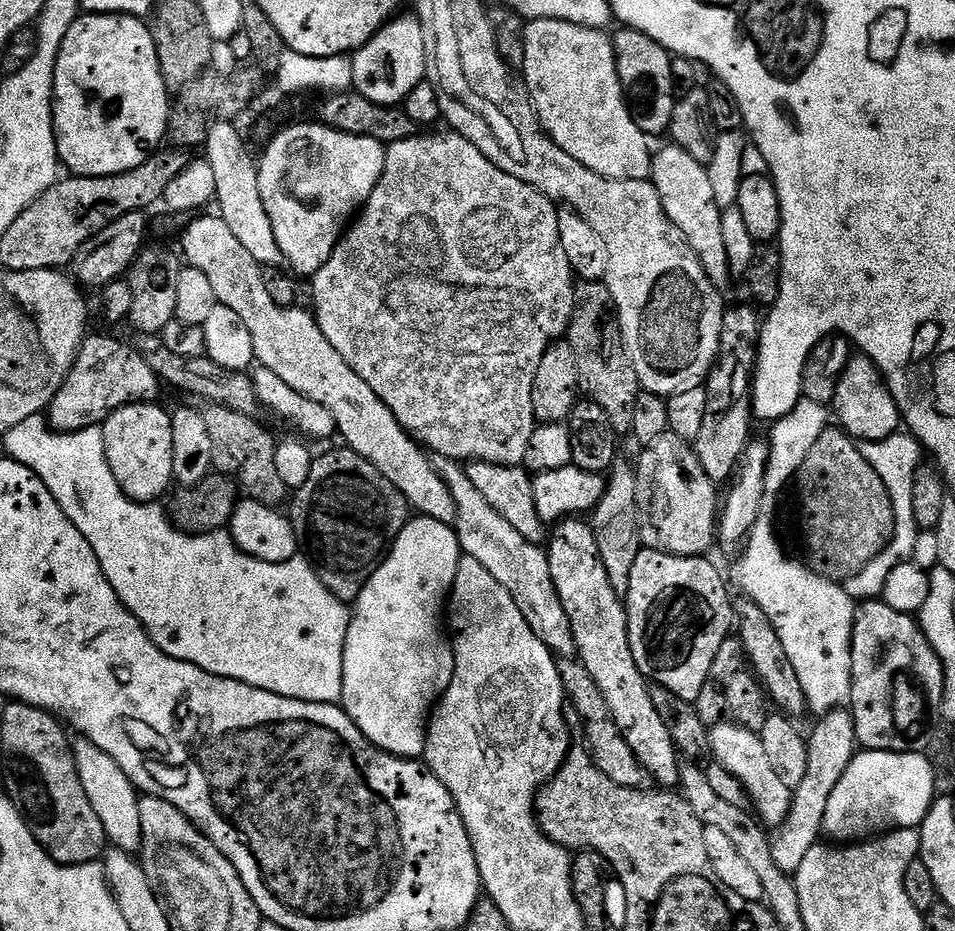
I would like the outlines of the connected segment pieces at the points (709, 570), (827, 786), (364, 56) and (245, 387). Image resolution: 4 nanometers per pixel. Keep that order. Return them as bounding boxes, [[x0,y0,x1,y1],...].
[[626,547,734,702],[770,711,858,874],[351,15,428,105],[134,334,257,415]]

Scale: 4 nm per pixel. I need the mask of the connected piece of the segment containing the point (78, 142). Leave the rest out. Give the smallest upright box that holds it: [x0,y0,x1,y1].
[52,14,170,176]

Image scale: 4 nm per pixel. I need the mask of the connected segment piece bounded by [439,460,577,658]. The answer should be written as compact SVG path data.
M444 460L439 465L440 477L446 482L448 489L454 494L456 502L456 537L460 540L463 555L474 558L510 590L510 598L518 602L518 610L522 610L522 618L530 622L530 630L542 638L549 650L560 658L572 658L577 655L574 634L570 626L570 618L566 610L562 610L562 602L558 598L558 590L554 586L554 578L550 578L550 562L547 551L540 544L532 544L482 494L478 494L474 482L470 482L467 471L455 460Z

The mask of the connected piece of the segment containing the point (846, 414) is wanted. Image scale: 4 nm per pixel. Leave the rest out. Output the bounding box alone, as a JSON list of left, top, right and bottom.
[831,354,902,442]

